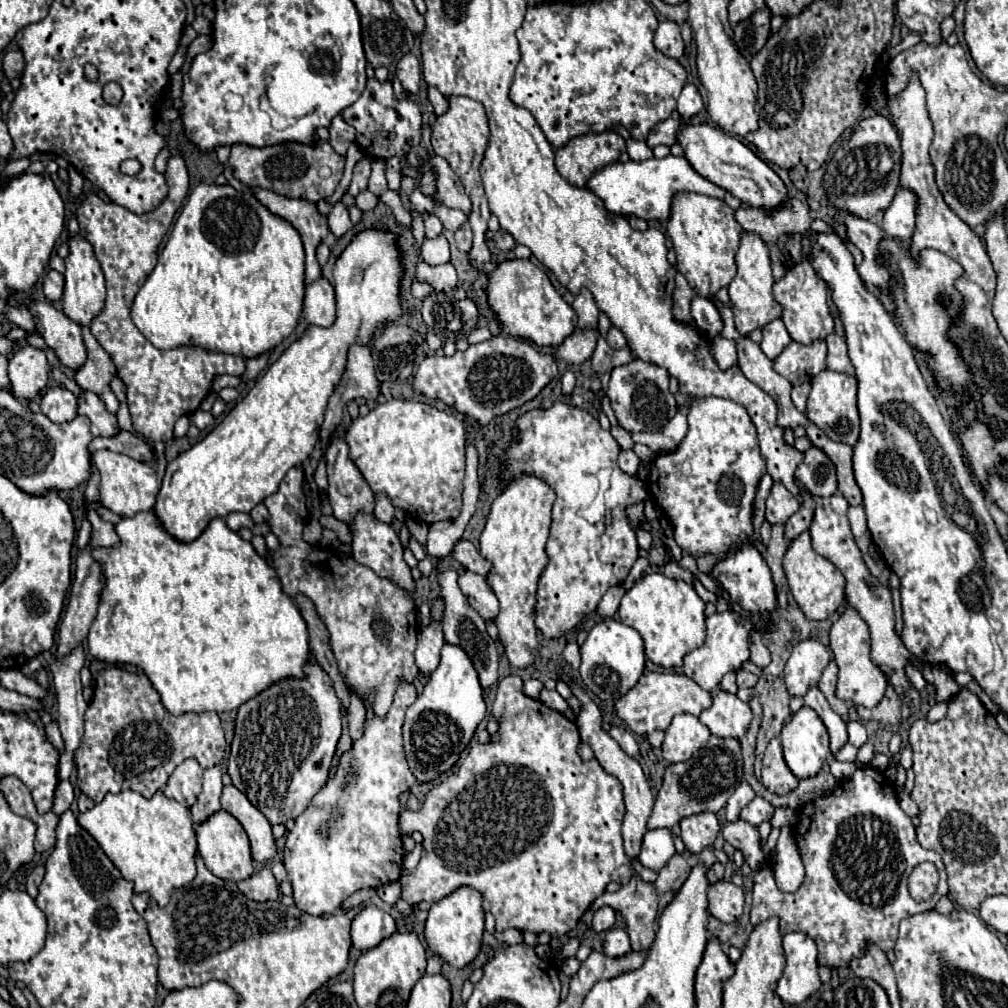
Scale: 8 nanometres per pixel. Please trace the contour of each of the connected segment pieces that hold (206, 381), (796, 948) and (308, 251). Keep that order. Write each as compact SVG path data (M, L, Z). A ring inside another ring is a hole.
M181 156L169 158L165 180L169 186L167 198L155 210L145 214L135 214L115 202L103 202L97 194L89 194L77 208L81 234L95 246L95 256L101 262L107 284L105 308L91 320L91 334L111 356L117 374L125 384L133 428L157 442L167 442L173 438L175 420L199 408L205 394L211 392L211 382L215 376L241 376L245 372L245 358L241 356L213 354L201 348L157 350L145 340L129 316L135 294L157 264L159 244L169 230L177 208L183 204L189 192L189 174Z
M803 932L785 934L781 940L785 954L783 976L777 982L775 996L785 1004L801 1004L811 994L821 988L819 966L817 966L817 946Z
M251 188L253 196L275 216L287 220L301 236L305 248L305 282L311 284L321 276L321 266L317 264L315 250L319 242L329 234L327 218L317 212L317 206L311 202L291 202L291 198L279 196L263 188Z

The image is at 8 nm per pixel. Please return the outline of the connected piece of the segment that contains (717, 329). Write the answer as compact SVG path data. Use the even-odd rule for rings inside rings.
M693 296L693 300L691 300L691 316L693 316L697 328L703 334L707 334L709 338L715 338L715 336L721 334L723 320L721 320L721 314L719 314L713 300Z

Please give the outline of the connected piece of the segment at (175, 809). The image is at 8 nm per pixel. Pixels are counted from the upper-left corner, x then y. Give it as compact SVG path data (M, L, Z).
M133 790L107 794L103 802L95 804L85 814L79 814L79 824L97 840L125 880L133 882L135 892L149 892L159 906L169 902L173 890L195 878L197 840L191 812L163 792L155 792L151 798L143 798Z

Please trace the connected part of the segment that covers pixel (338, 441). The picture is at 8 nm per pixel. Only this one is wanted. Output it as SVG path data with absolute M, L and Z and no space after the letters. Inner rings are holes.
M335 434L329 446L325 448L325 460L327 460L327 474L329 474L329 502L333 506L333 516L345 524L353 524L357 512L373 514L375 508L375 494L369 488L369 484L363 480L361 472L349 458L349 446L343 440L341 434Z

